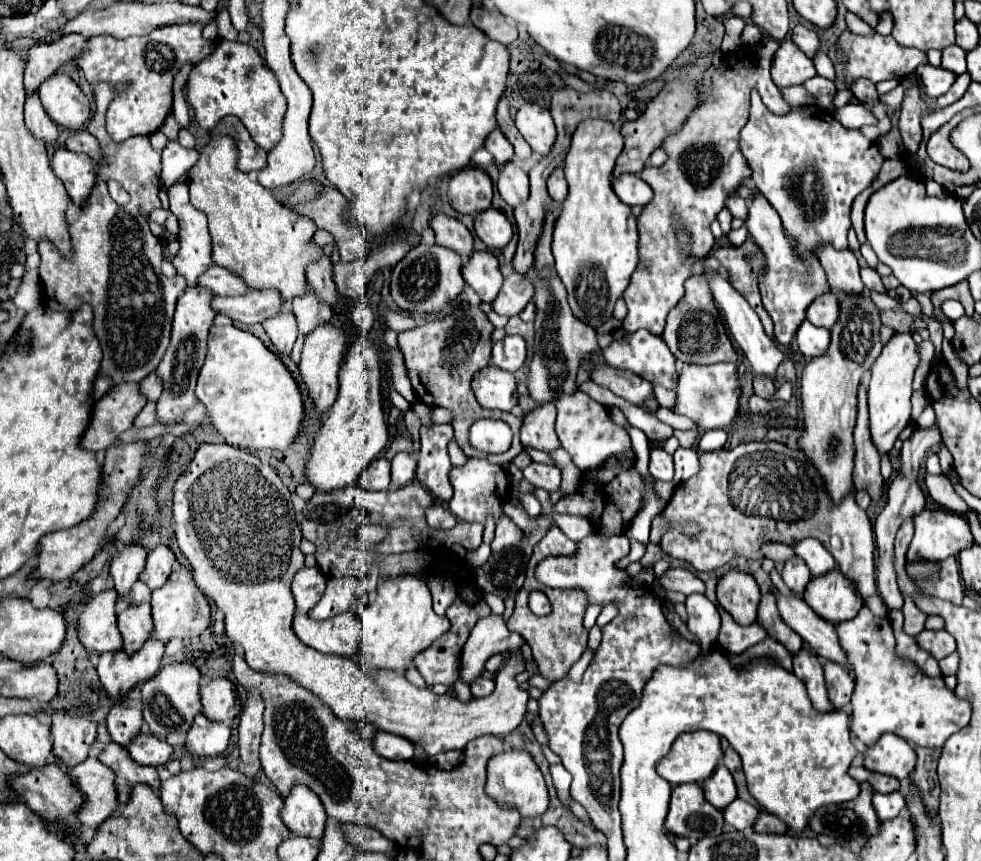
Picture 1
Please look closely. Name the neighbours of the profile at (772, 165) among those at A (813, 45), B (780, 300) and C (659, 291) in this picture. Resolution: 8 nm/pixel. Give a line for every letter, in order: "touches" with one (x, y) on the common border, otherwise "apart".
A: apart
B: touches (782, 223)
C: touches (747, 121)

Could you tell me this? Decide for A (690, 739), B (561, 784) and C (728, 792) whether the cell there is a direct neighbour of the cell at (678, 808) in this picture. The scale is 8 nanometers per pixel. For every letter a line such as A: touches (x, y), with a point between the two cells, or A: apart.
A: touches (687, 783)
B: apart
C: touches (709, 801)

